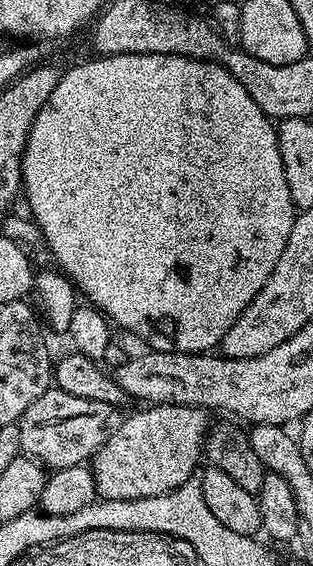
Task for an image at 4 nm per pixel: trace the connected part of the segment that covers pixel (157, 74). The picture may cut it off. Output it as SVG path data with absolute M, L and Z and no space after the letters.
M127 53L126 55L102 55L92 58L86 63L77 63L73 68L70 66L66 70L62 80L55 87L55 91L39 109L38 116L35 117L31 125L25 151L22 153L21 182L24 198L28 199L33 210L32 220L39 225L41 238L45 240L48 254L50 256L53 254L54 261L65 270L66 277L89 298L86 300L92 306L99 311L104 311L106 319L112 321L116 326L118 323L122 332L135 333L154 351L182 351L192 355L212 352L220 344L227 329L231 329L231 325L235 325L239 313L243 313L243 309L247 309L247 305L251 305L255 293L259 293L259 289L263 289L263 285L267 285L267 277L271 277L279 257L283 257L283 245L287 245L287 237L291 237L295 208L291 201L291 189L287 189L287 173L283 173L283 157L279 157L279 141L274 120L265 115L263 109L259 109L259 105L255 105L255 101L251 101L251 93L247 93L247 89L243 89L240 81L231 77L231 73L226 67L220 67L219 64L211 63L208 59L188 59L182 55L160 55L159 53L150 55Z

